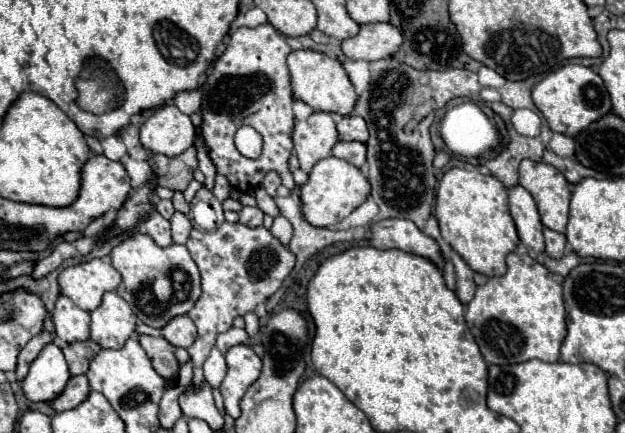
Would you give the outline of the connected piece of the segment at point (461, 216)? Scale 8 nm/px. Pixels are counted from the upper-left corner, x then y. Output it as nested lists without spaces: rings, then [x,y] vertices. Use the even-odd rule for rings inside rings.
[[[450,168],[438,184],[434,214],[442,238],[474,272],[484,276],[502,276],[506,272],[506,256],[516,248],[518,234],[508,212],[508,192],[504,184],[478,170]]]

